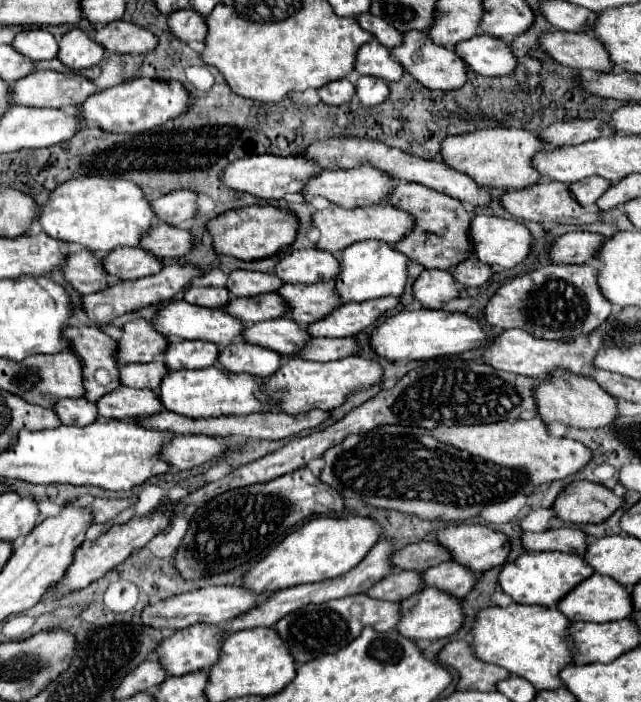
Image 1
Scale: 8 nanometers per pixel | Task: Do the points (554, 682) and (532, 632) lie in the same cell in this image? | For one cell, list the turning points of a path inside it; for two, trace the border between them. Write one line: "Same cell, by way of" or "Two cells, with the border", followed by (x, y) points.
Same cell, by way of (535, 665), (522, 642)

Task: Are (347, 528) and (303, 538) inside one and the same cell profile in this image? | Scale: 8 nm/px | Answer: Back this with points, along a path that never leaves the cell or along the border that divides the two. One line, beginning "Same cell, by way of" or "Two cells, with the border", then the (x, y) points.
Same cell, by way of (311, 533)

